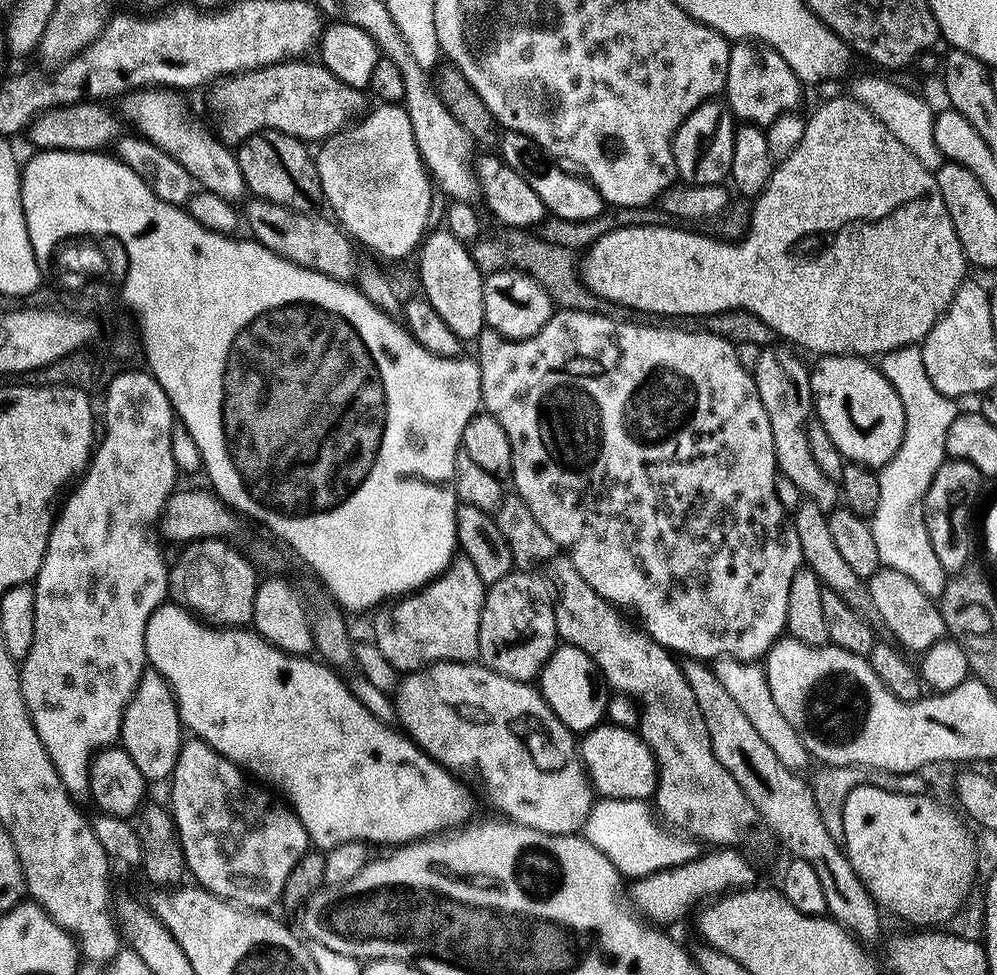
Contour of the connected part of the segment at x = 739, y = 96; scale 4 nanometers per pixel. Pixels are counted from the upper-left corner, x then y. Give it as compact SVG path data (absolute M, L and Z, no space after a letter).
M737 41L730 50L724 98L739 121L766 128L782 113L798 108L803 91L800 80L770 45L760 41Z

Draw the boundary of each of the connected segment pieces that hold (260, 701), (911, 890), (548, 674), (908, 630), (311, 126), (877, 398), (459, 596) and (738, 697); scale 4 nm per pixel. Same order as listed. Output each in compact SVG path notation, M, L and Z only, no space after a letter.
M171 602L161 604L159 608L154 610L154 614L150 614L144 635L144 655L150 661L151 667L171 686L183 727L187 731L189 728L192 731L189 733L195 739L206 741L218 754L222 754L228 760L233 760L239 768L243 768L245 773L251 774L257 781L267 782L271 785L296 813L296 817L300 819L306 830L309 841L317 849L327 850L342 842L354 842L355 840L363 840L372 846L375 846L375 844L399 846L410 844L414 840L426 840L430 836L443 834L457 826L469 823L468 812L474 811L476 804L472 801L471 790L460 781L463 779L457 778L449 769L443 768L439 762L432 759L415 740L409 738L403 731L397 730L391 724L384 724L373 714L370 714L358 698L354 696L351 687L345 682L343 684L336 677L339 675L319 659L309 658L308 656L292 656L289 652L275 648L270 641L263 640L256 631L249 630L244 626L205 624L193 616L188 609L177 608L177 605Z
M860 785L846 798L845 812L842 814L842 823L845 827L845 838L842 843L844 853L848 856L850 866L858 874L858 878L866 886L866 890L876 899L881 909L893 912L896 916L901 916L904 920L909 920L912 926L940 926L943 920L948 920L960 908L960 903L968 896L968 891L972 888L972 879L976 880L978 873L976 861L978 851L976 844L972 841L972 836L968 833L968 828L947 808L944 804L939 804L936 800L931 800L931 795L907 796L906 794L888 793L886 790L878 789L873 785Z
M561 643L546 662L538 677L538 687L545 702L574 734L583 734L597 728L608 711L609 689L598 666L582 650L572 644Z
M882 566L868 579L867 585L871 597L874 598L874 607L881 614L881 625L888 627L896 635L895 643L901 649L919 654L934 646L934 642L945 639L946 629L939 603L922 590L918 590L918 582L906 578L902 570Z
M293 58L284 61L283 64L274 64L270 68L237 72L234 76L226 76L215 81L210 88L212 93L208 96L208 104L212 107L213 114L216 115L217 130L215 131L219 139L229 146L236 146L246 137L253 136L255 132L273 128L274 131L292 136L301 142L309 142L308 140L323 142L329 136L339 132L349 122L355 121L365 111L365 93L354 86L346 86L346 82L330 74L330 70L323 62L307 64L306 61L307 59L304 58Z
M821 355L820 360L810 368L812 378L812 399L814 412L818 421L825 427L834 446L845 461L862 464L866 468L879 470L883 468L894 454L898 454L898 446L902 446L904 437L904 411L902 402L890 386L890 382L880 373L875 363L858 356L830 356Z
M457 555L441 576L391 606L381 607L371 617L371 639L400 674L419 672L432 664L473 663L480 655L478 622L482 618L485 591L486 586L478 578L478 570L474 570L470 558Z
M721 658L715 661L714 671L718 682L726 686L730 698L738 702L738 707L746 714L746 719L752 723L754 730L758 730L759 736L773 748L774 754L778 754L780 761L793 770L804 770L800 768L810 764L810 757L804 748L802 738L798 738L794 726L790 726L790 722L782 718L782 710L778 710L774 703L774 694L770 694L770 686L763 667L756 662Z

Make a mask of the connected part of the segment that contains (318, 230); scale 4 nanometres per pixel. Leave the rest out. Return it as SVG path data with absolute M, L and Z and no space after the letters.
M259 198L249 199L244 206L242 220L245 225L248 223L248 228L252 231L249 232L251 239L271 250L274 255L318 274L326 274L335 280L348 282L357 275L357 249L348 233L335 219L327 215L320 216L321 214L316 212L295 212L286 206L278 206L274 202Z

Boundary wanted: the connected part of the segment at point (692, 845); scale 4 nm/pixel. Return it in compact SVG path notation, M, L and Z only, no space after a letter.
M597 799L588 816L586 838L621 870L659 870L695 860L698 855L697 841L669 830L653 815L650 808L648 813L647 807L649 805L642 800Z

